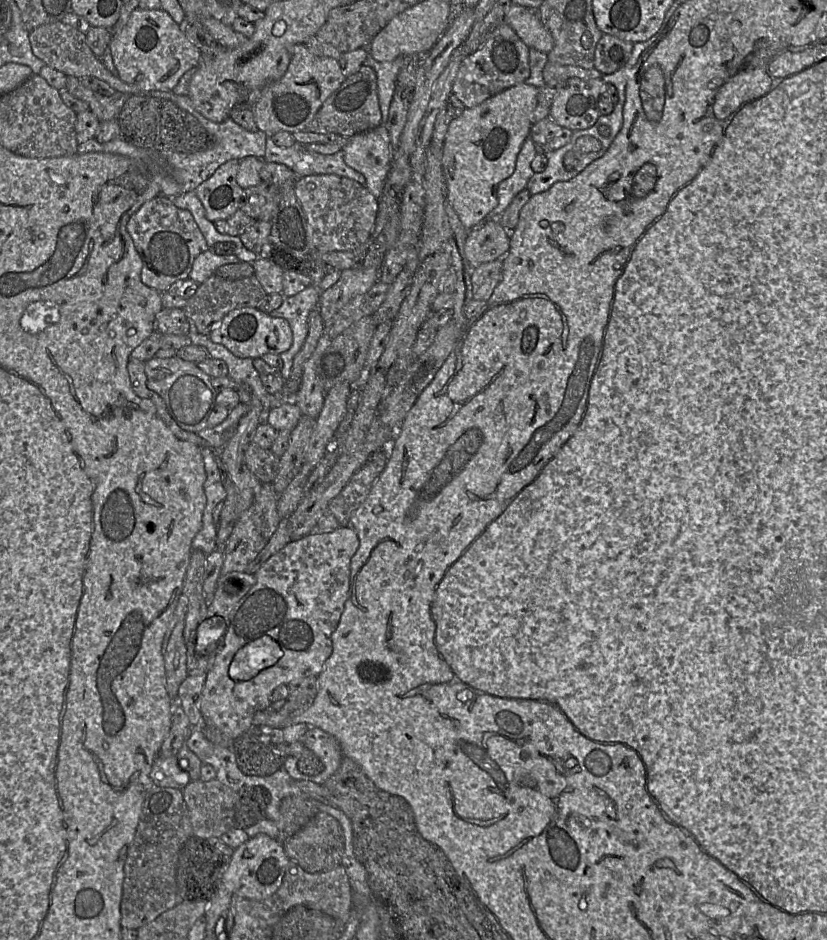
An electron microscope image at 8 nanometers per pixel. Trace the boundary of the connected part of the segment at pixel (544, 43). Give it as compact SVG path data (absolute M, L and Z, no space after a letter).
M511 4L505 13L504 22L516 32L529 48L534 48L545 54L553 49L553 37L535 11Z

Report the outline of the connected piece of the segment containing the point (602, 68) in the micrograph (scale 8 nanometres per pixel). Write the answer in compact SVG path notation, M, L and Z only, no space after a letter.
M603 34L596 45L594 68L602 75L616 72L629 60L633 46L632 42Z

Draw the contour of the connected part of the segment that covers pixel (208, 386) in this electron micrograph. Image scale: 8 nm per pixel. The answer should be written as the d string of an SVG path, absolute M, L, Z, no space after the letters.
M178 356L151 358L145 362L145 373L148 389L162 397L168 414L180 428L198 433L208 427L208 418L216 405L218 394L212 385L212 377L203 372L195 363Z

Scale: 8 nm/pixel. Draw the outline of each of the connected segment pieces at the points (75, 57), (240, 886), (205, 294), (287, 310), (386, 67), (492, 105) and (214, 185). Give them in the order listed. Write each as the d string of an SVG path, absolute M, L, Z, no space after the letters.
M54 22L37 27L30 32L30 44L34 55L42 60L47 66L64 73L67 77L73 76L78 79L85 77L96 77L107 82L117 92L126 95L138 94L140 91L114 76L103 64L102 60L94 55L86 41L86 33L76 28Z
M257 834L234 850L222 875L222 883L233 896L262 901L280 887L289 861L283 843L266 834Z
M214 274L199 285L195 294L187 300L184 311L199 333L209 335L229 312L243 307L258 308L266 296L267 293L255 275L231 280Z
M310 285L294 296L286 296L282 305L269 313L273 317L286 319L292 329L292 346L279 354L284 364L281 373L285 381L290 377L294 357L308 335L309 315L314 309L319 308L321 292L318 286Z
M370 44L361 48L365 49L367 52L364 65L371 67L376 73L381 125L384 125L388 120L388 113L396 87L397 75L404 62L405 56L398 56L393 61L379 62L370 54Z
M520 83L503 90L475 107L465 108L461 115L454 117L450 122L442 156L447 200L467 230L485 222L485 217L497 206L498 185L513 174L517 155L530 134L531 116L538 105L537 94L538 88Z
M240 160L227 161L195 190L212 222L227 220L246 201L246 190L237 182L239 165Z

